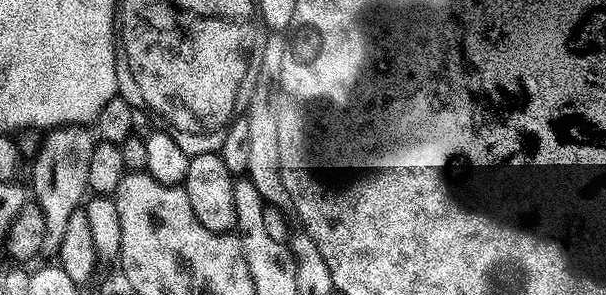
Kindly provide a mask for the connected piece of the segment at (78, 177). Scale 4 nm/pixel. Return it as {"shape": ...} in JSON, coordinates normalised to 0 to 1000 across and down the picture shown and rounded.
{"shape":[[[139,424],[81,441],[73,458],[73,488],[63,532],[51,542],[53,647],[59,658],[54,661],[56,681],[69,708],[69,736],[76,736],[76,807],[69,814],[69,854],[74,868],[97,868],[116,722],[134,712],[147,658],[149,519],[155,495],[155,458],[152,471],[150,454],[153,447]]]}

